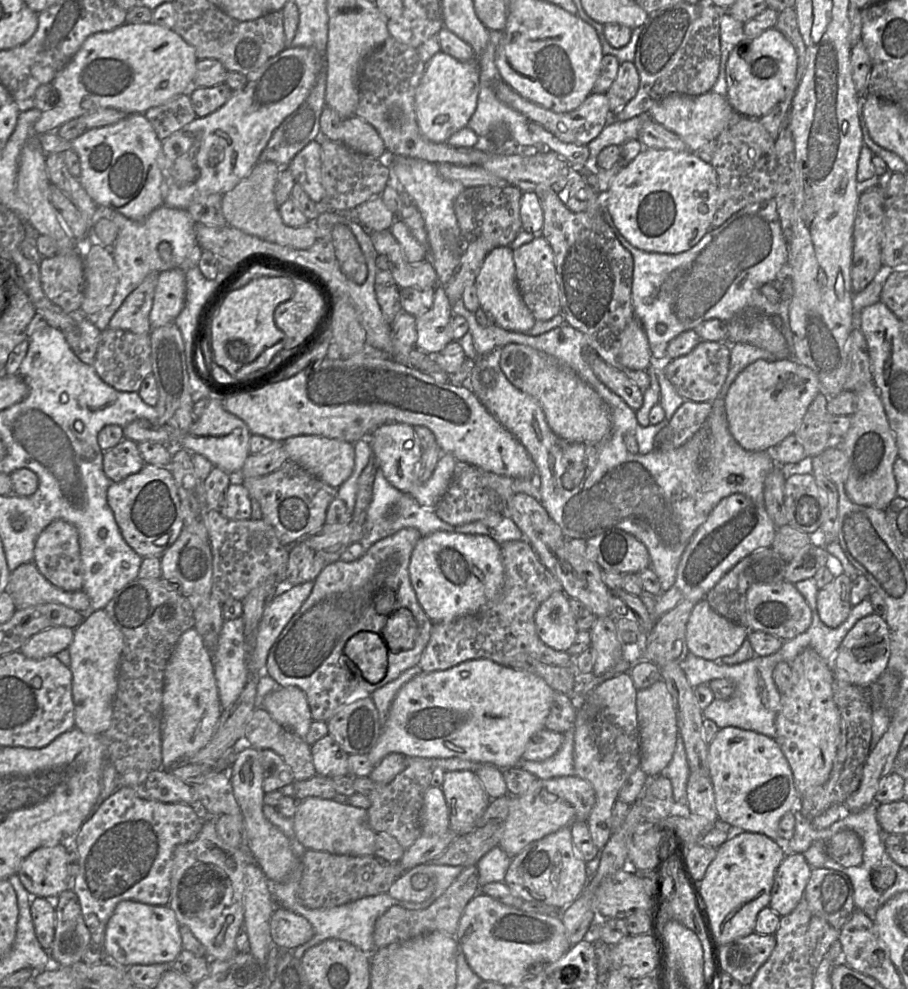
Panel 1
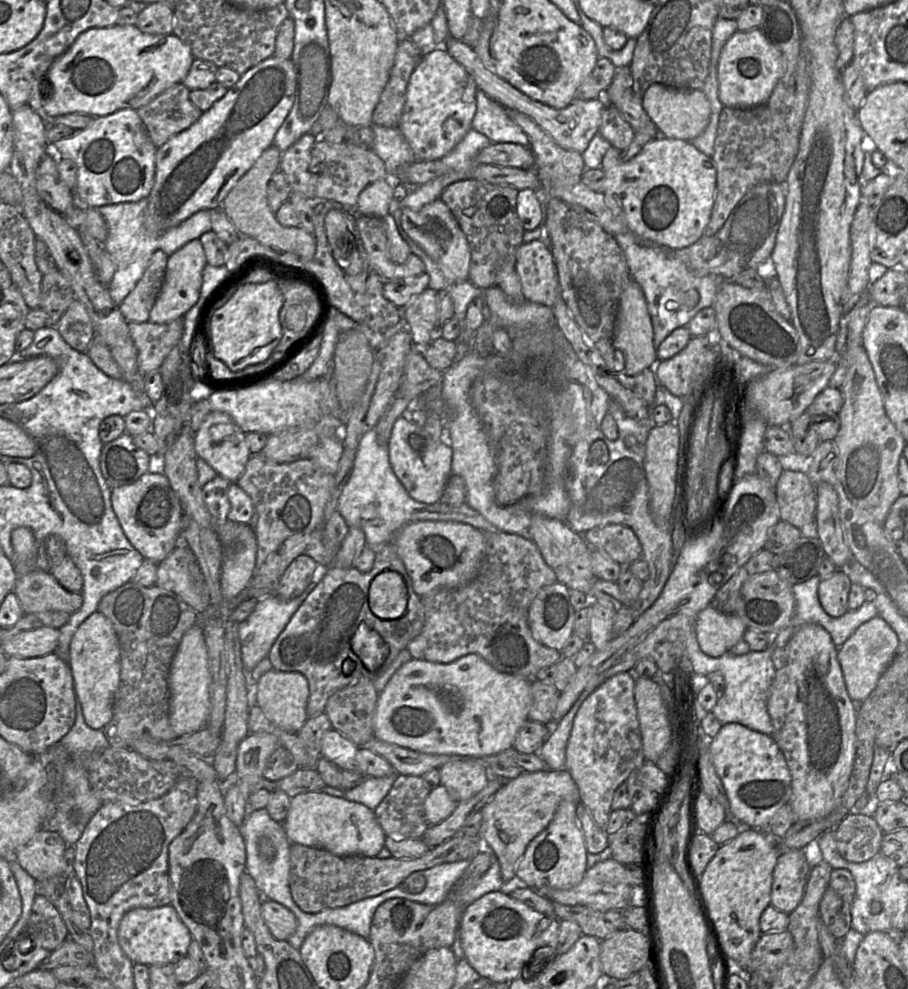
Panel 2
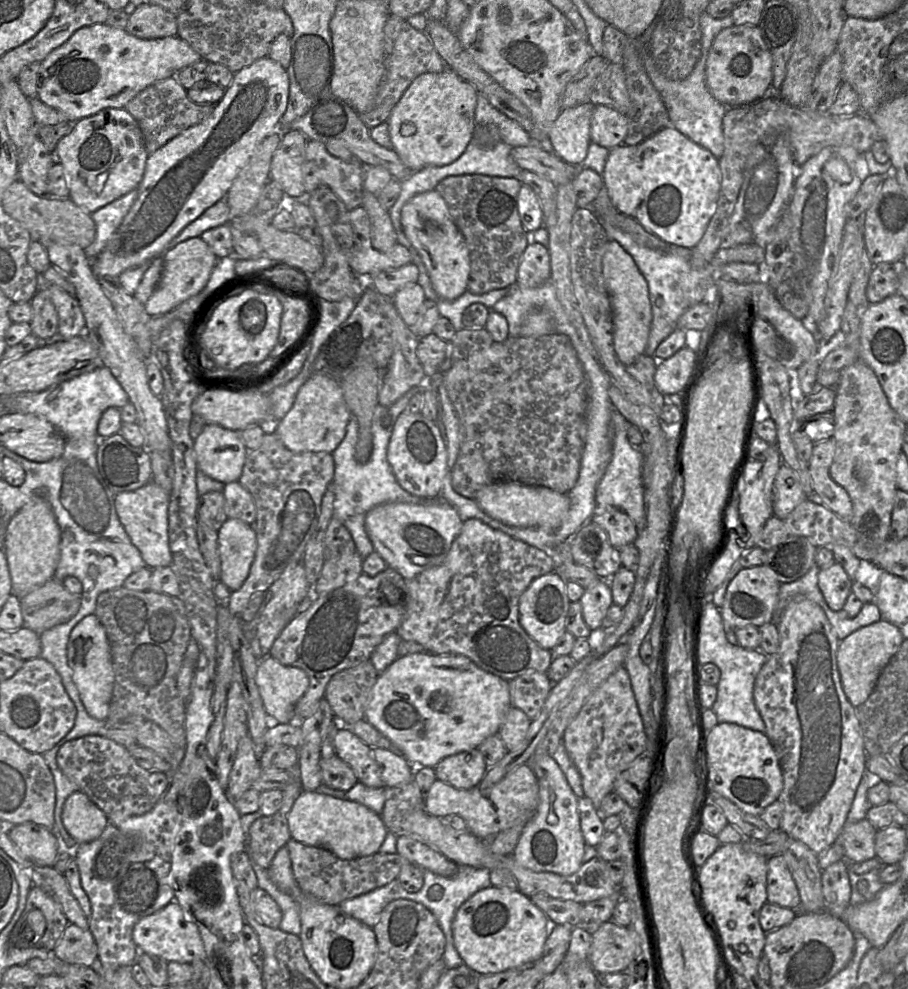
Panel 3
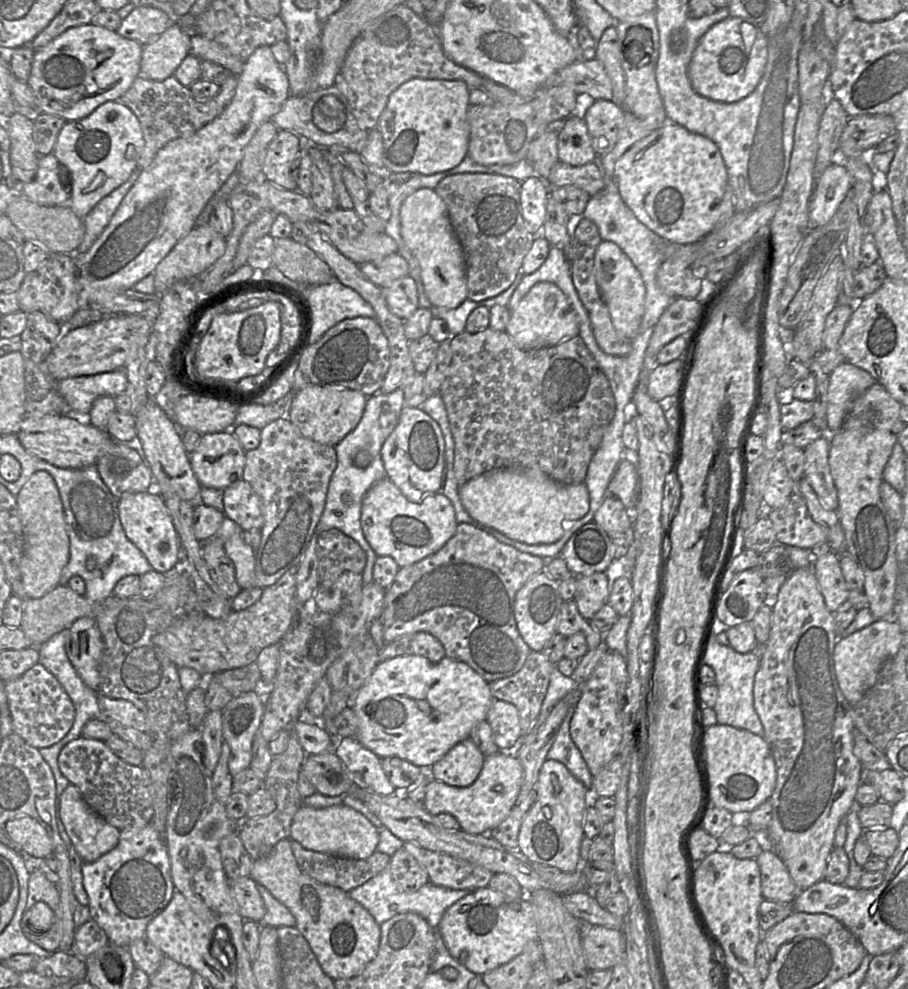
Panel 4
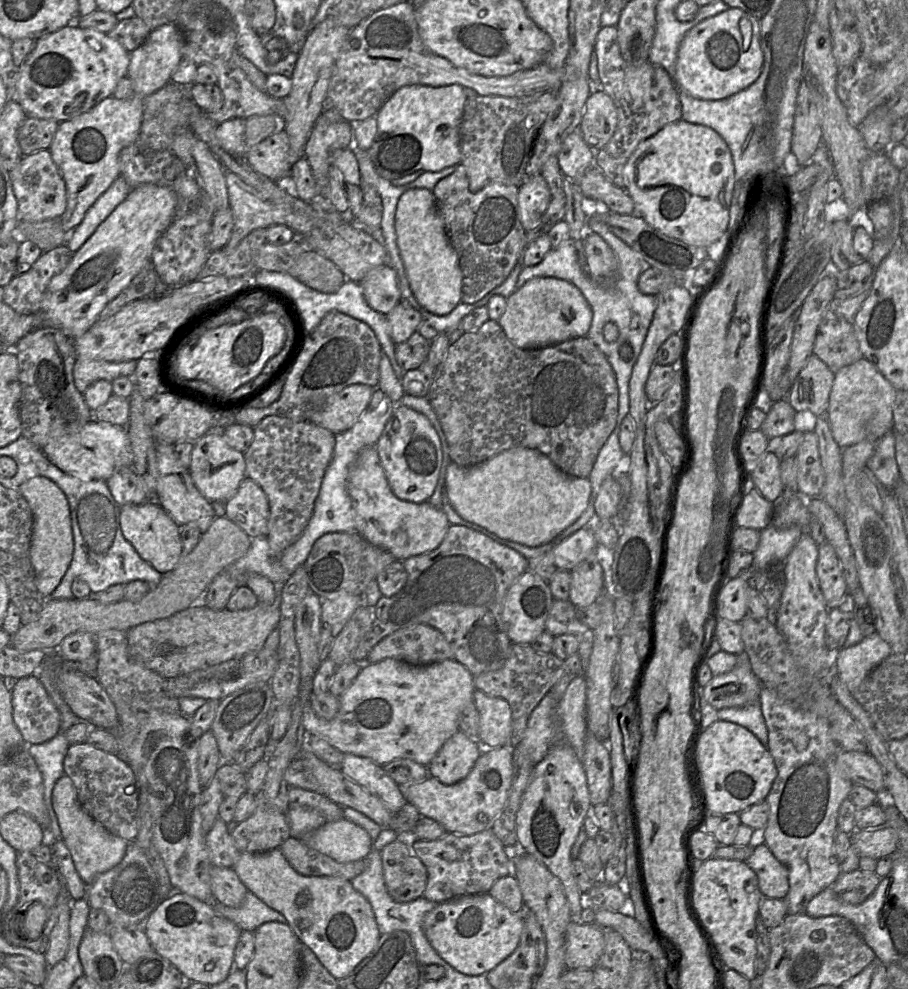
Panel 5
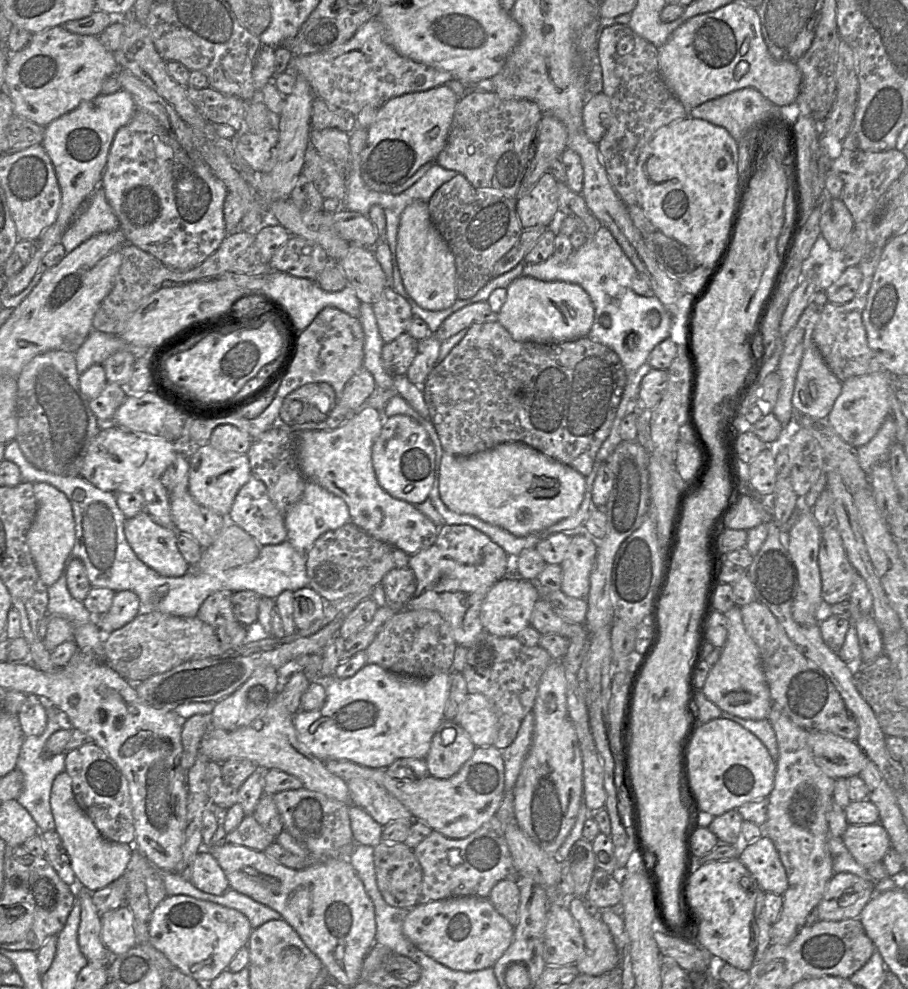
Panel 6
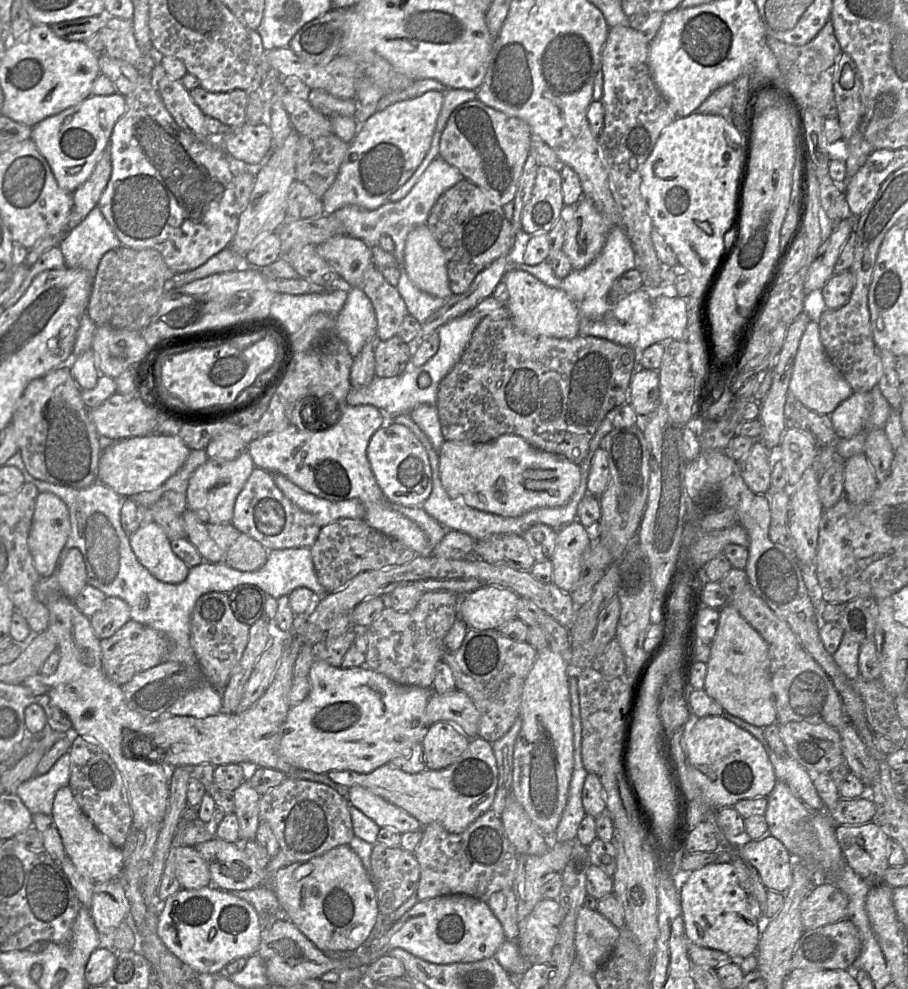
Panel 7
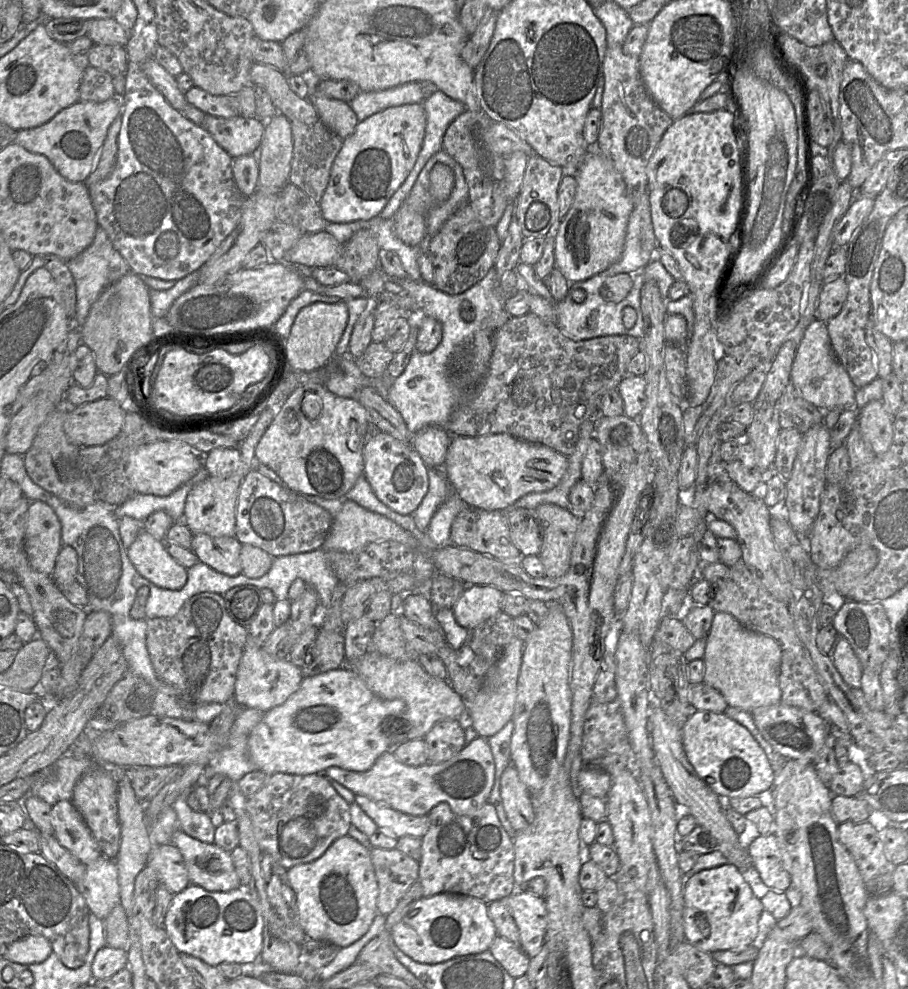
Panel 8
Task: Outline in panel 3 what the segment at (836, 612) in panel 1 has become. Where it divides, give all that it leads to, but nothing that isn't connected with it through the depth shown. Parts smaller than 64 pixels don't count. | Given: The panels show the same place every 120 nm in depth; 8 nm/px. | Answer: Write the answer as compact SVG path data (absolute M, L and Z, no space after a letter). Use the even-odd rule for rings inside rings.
M837 561L827 568L820 568L818 586L827 605L833 611L843 609L852 592L853 582Z

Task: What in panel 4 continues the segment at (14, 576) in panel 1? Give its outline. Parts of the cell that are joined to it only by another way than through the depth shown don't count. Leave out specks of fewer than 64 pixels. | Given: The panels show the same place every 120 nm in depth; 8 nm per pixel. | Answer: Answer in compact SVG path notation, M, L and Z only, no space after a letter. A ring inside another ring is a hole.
M57 585L41 598L23 601L21 629L28 638L31 646L39 647L56 633L69 629L78 619L93 617L94 604L85 596L77 594L68 585Z

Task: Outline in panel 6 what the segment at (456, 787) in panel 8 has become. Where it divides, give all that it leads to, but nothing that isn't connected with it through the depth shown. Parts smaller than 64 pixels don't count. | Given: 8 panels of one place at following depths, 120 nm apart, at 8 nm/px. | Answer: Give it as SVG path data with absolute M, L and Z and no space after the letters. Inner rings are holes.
M494 745L476 747L461 769L448 779L426 775L420 779L391 777L386 769L377 769L346 760L323 761L327 769L346 783L353 778L371 780L397 798L414 816L433 830L452 839L466 838L493 817L504 797L504 761L502 751Z

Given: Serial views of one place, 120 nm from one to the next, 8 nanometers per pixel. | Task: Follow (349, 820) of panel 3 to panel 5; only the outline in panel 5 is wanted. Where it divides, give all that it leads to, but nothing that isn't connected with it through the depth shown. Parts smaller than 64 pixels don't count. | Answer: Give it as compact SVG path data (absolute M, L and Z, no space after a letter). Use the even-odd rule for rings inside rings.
M342 818L326 821L322 826L300 839L314 849L338 862L354 862L366 858L373 849L369 833L357 824Z

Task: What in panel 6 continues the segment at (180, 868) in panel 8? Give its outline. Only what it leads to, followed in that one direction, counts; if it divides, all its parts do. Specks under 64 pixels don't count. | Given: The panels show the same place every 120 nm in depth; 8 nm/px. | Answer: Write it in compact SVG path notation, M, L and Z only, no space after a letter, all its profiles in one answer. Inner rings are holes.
M206 848L197 854L188 879L198 889L213 895L222 895L230 889L224 871Z

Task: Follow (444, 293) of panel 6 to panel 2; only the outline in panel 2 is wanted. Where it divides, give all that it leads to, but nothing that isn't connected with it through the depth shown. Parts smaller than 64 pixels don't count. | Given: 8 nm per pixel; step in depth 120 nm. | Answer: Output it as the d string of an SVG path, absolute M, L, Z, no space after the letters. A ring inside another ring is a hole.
M441 198L427 203L420 209L403 208L401 221L407 234L438 265L447 279L454 283L469 280L470 249L467 238Z

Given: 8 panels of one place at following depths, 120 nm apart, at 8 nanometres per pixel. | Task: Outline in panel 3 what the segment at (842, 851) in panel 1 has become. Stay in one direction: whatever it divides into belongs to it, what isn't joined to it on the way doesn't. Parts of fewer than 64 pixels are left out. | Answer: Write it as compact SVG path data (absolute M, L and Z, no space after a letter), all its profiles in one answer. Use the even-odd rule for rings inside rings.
M864 818L854 823L845 823L834 843L840 843L843 853L854 862L870 860L875 854L877 829Z

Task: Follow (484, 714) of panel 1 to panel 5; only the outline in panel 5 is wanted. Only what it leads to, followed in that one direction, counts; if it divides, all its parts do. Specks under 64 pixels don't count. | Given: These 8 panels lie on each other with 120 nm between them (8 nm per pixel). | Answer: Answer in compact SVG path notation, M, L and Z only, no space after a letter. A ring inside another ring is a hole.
M309 592L296 610L295 635L300 653L303 725L308 735L321 737L343 754L366 757L384 766L397 759L409 759L428 766L442 745L458 728L463 708L473 700L474 676L454 659L429 665L411 665L397 659L362 663L362 669L340 696L340 709L332 720L316 715L311 706L313 681L321 664L319 641L322 599Z

